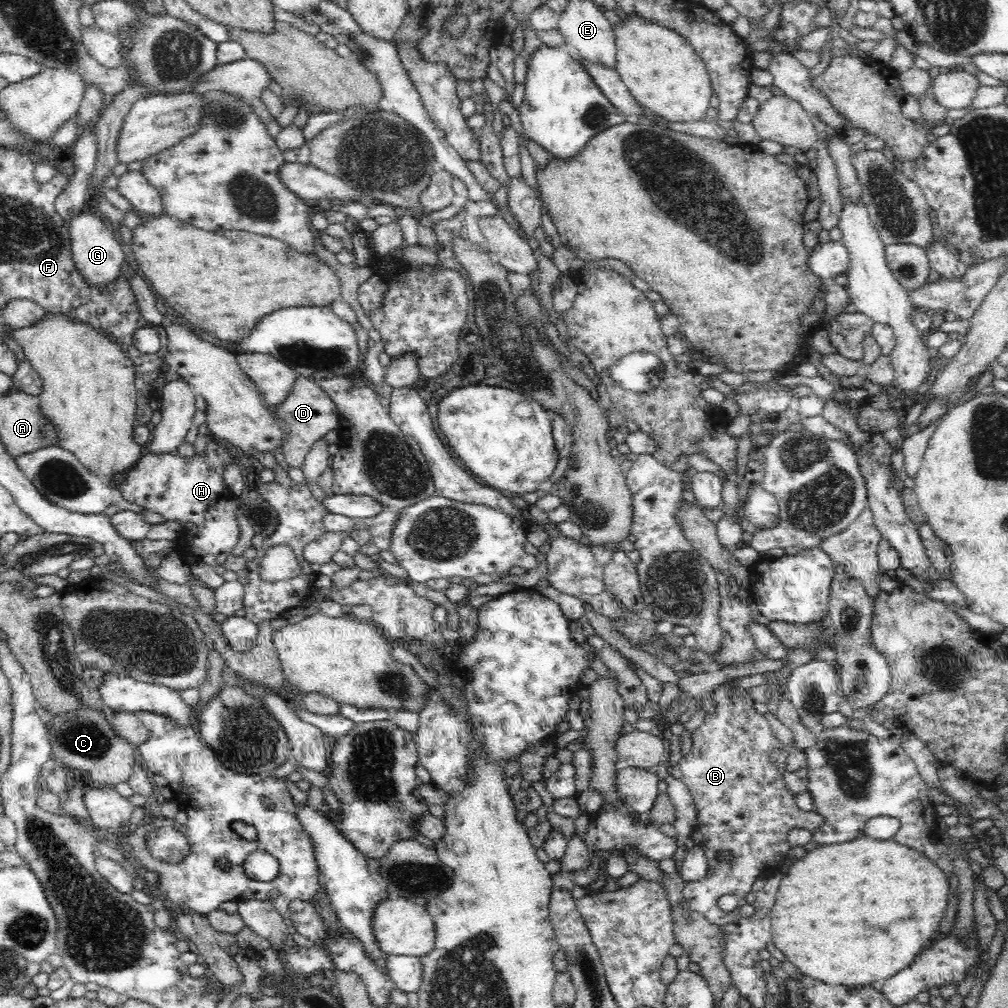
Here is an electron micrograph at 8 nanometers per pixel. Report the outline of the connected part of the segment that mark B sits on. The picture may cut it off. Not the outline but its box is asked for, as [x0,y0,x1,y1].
[667,681,824,925]

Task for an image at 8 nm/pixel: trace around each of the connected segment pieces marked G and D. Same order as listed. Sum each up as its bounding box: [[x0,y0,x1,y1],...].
[[67,205,124,288],[273,376,340,468]]

